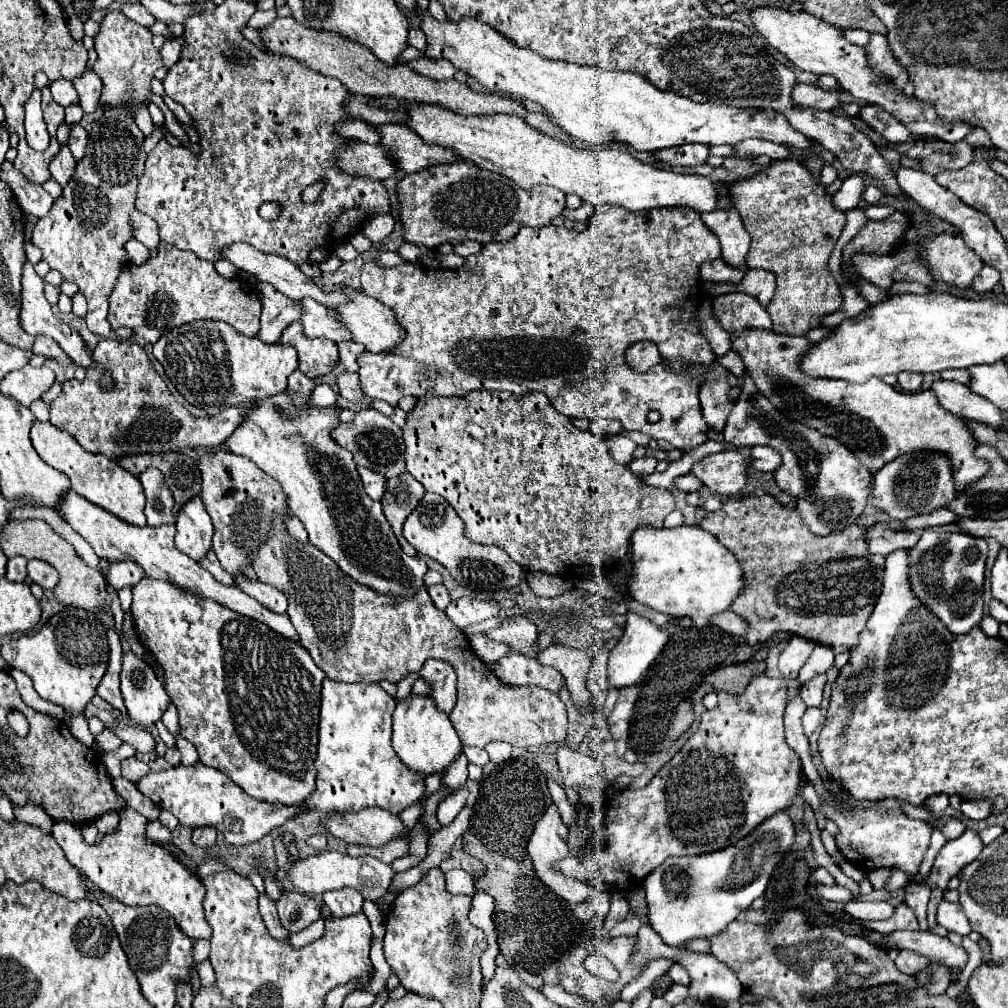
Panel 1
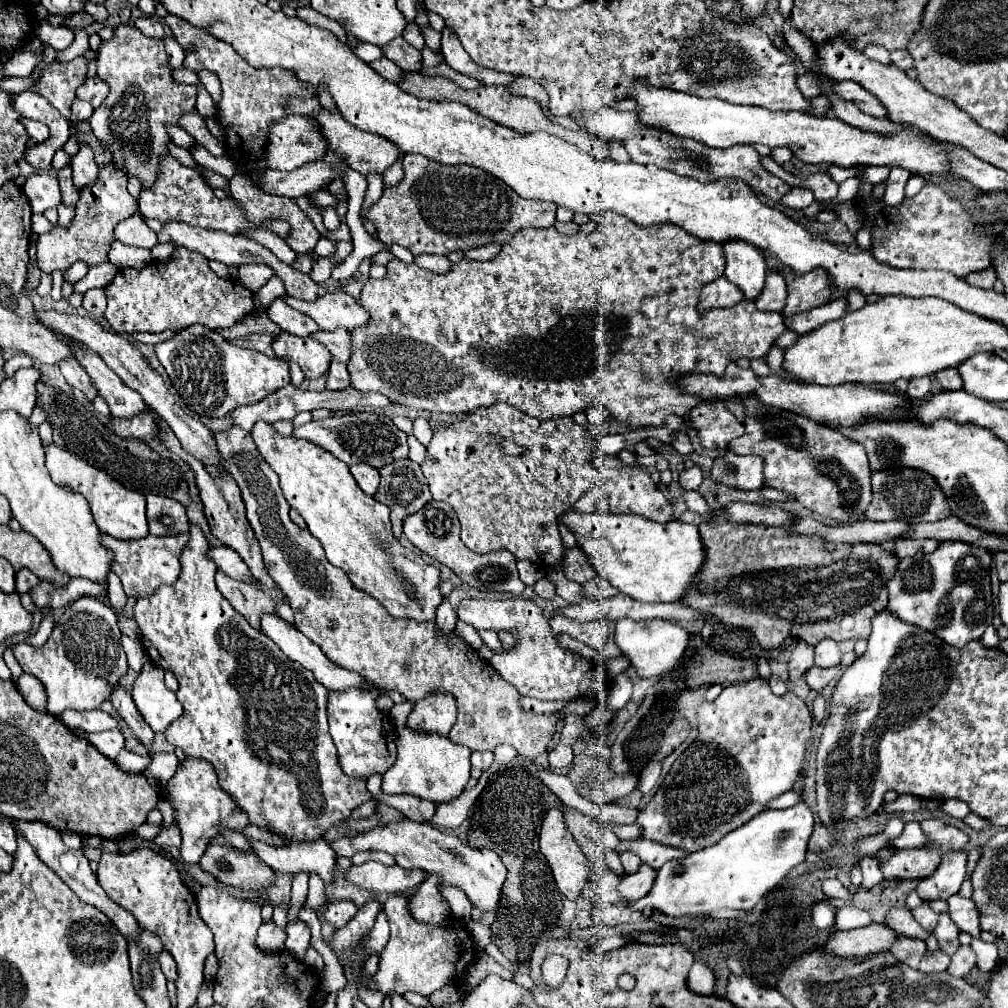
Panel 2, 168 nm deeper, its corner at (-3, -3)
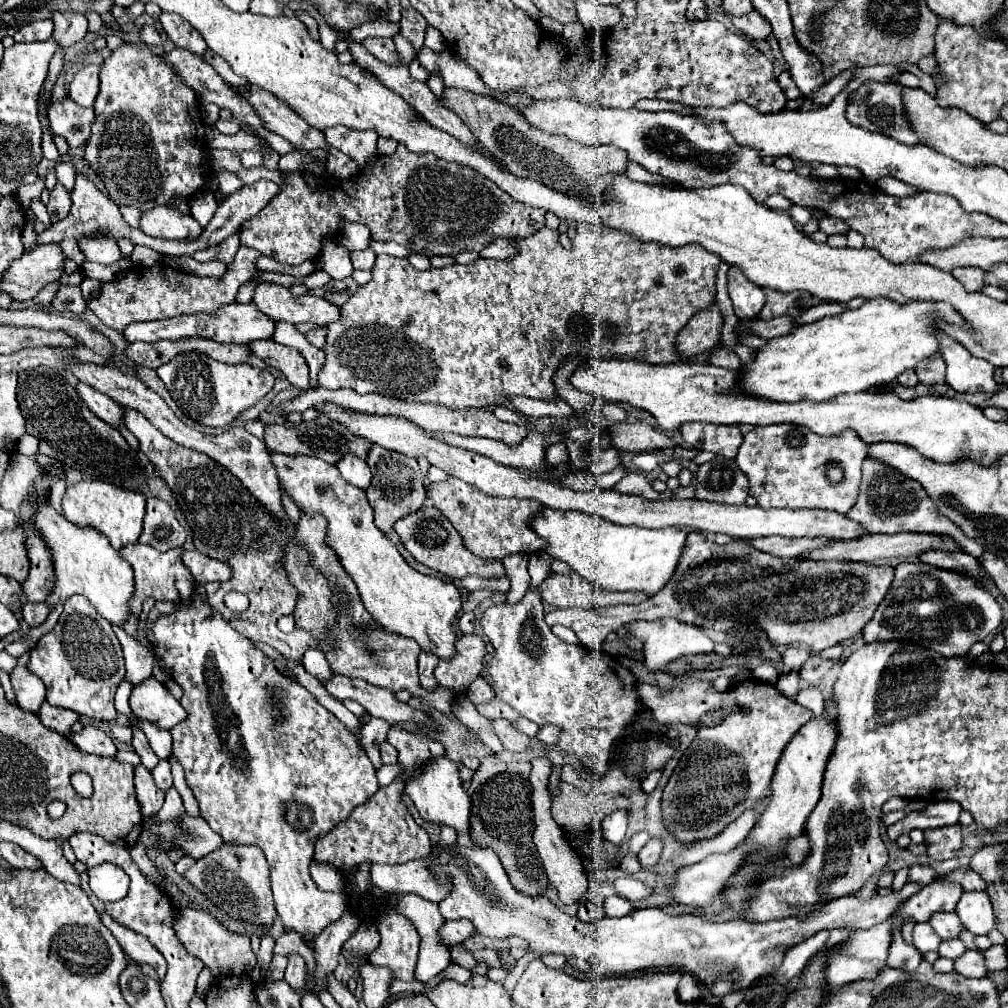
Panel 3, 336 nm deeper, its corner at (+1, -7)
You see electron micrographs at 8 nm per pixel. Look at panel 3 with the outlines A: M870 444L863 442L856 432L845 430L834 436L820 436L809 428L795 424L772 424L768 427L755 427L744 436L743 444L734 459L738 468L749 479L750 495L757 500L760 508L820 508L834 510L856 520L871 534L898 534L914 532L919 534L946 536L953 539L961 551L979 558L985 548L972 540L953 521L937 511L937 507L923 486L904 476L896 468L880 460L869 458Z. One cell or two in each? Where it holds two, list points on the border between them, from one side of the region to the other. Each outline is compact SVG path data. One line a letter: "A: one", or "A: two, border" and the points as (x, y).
A: two, border (867, 456), (861, 464), (861, 477), (855, 501), (846, 512), (847, 514)

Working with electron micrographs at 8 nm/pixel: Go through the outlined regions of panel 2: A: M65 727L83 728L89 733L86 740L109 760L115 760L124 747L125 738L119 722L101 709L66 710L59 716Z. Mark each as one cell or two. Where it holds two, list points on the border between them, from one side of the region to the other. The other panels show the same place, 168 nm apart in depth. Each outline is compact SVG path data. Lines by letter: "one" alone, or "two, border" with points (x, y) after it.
A: two, border (121, 732), (104, 730), (89, 733)

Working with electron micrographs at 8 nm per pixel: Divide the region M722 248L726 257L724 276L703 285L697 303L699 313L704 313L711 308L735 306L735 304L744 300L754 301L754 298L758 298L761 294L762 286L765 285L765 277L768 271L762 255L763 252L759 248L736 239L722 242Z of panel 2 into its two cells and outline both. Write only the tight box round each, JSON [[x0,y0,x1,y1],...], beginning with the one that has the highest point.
[[722,239,768,301],[697,276,744,313]]

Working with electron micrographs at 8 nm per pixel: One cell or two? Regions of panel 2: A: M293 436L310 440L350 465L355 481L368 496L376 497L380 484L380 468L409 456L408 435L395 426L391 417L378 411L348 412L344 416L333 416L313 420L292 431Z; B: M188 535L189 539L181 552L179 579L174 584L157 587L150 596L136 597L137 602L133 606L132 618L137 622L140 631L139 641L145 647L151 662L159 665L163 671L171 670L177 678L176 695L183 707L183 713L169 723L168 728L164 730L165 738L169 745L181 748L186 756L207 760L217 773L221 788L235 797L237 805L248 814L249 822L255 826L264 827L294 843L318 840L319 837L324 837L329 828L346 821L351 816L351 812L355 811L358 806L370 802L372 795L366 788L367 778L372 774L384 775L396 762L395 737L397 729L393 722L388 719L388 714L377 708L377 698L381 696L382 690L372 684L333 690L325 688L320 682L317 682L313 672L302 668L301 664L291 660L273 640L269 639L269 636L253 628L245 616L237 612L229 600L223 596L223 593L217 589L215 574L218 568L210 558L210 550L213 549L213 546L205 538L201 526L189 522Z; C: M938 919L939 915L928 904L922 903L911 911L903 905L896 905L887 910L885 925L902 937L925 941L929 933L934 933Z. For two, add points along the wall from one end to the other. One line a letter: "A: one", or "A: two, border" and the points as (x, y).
A: two, border (350, 465), (364, 462), (378, 470)
B: two, border (328, 689), (325, 712), (328, 732), (336, 750), (337, 765), (350, 777), (366, 780)
C: two, border (911, 911), (912, 917), (928, 933)

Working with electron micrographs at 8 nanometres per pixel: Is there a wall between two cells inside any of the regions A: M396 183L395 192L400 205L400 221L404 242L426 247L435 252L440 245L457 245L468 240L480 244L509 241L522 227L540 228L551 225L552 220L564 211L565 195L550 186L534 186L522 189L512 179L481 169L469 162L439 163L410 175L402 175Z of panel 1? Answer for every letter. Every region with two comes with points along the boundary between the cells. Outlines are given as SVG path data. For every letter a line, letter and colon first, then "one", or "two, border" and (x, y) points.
A: one

